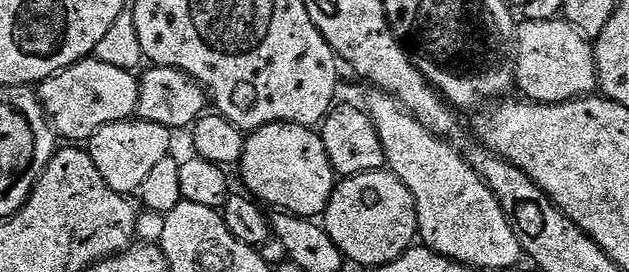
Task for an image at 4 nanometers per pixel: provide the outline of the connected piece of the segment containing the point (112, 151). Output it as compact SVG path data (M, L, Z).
M131 118L100 126L88 141L88 151L92 162L96 162L96 170L100 170L100 178L104 178L112 190L123 194L137 193L156 162L171 155L170 136L169 128L141 118Z

